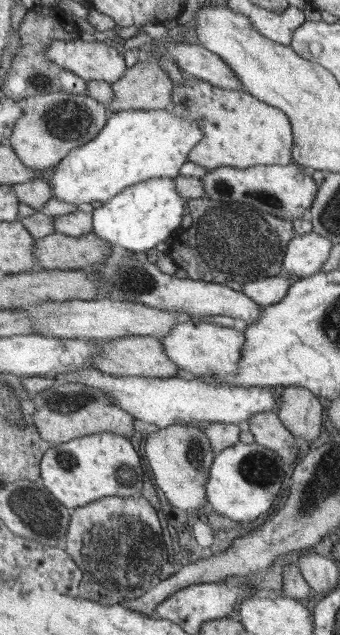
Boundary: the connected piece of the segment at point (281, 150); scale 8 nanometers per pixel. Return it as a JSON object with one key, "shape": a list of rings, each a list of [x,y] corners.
{"shape":[[[197,78],[184,80],[183,84],[174,83],[169,110],[177,116],[195,119],[204,130],[204,138],[190,151],[187,161],[195,162],[208,171],[223,166],[249,168],[256,165],[293,164],[292,147],[295,146],[295,138],[292,136],[292,122],[280,108],[260,101],[245,90],[227,90]]]}

